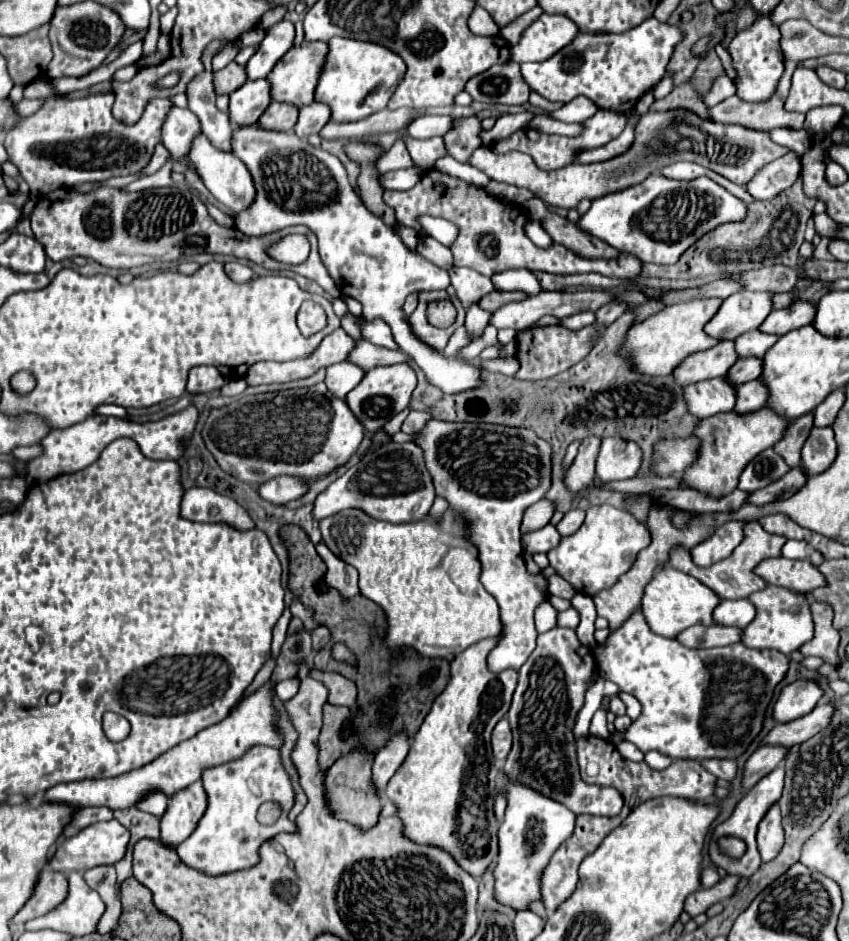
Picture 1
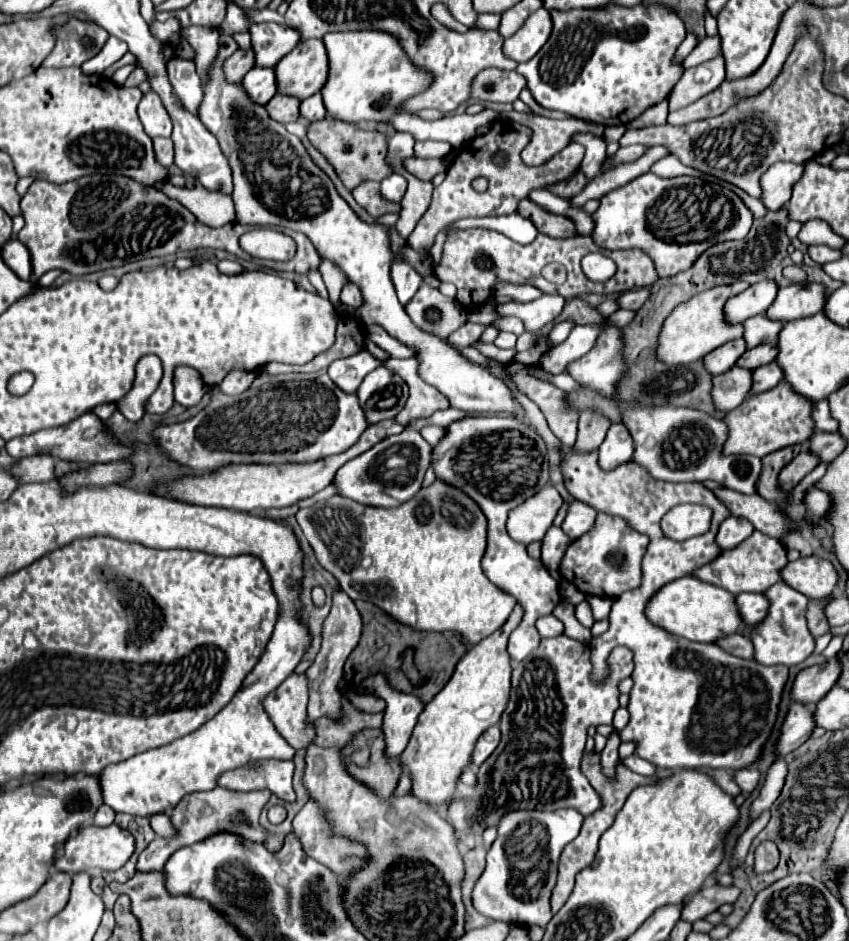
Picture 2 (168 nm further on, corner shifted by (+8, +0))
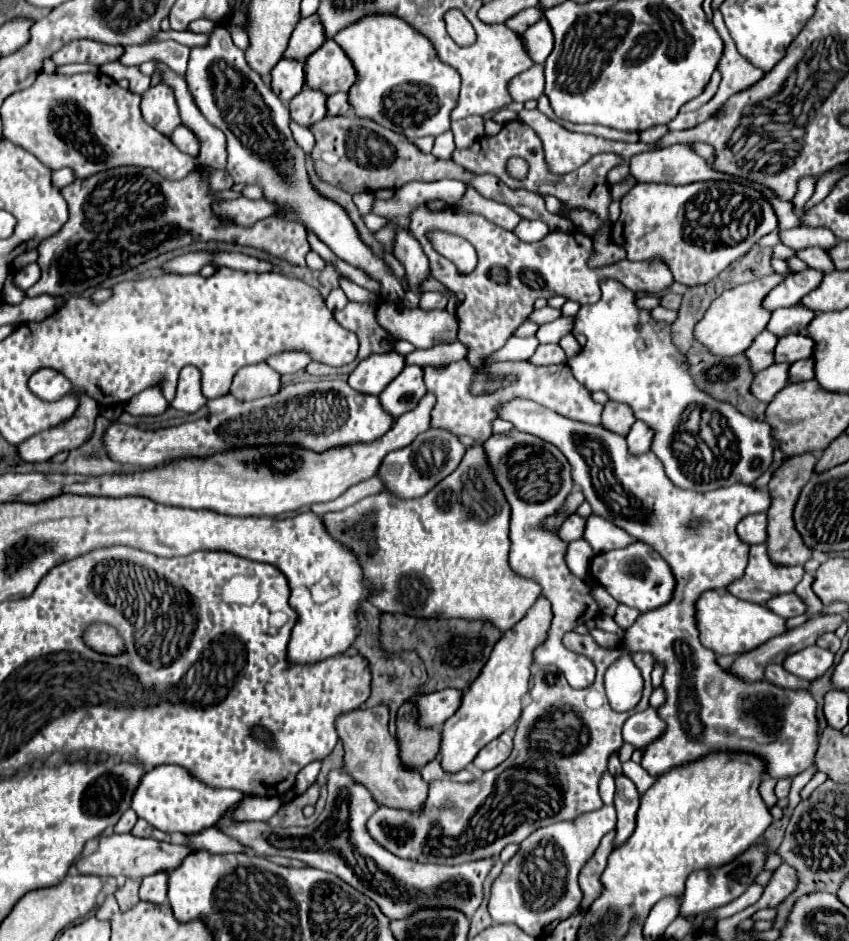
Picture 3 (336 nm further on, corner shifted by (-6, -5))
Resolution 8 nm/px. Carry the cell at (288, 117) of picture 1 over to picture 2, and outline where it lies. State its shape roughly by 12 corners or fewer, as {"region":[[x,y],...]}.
{"region":[[278,93],[266,105],[282,125],[300,117],[298,99]]}

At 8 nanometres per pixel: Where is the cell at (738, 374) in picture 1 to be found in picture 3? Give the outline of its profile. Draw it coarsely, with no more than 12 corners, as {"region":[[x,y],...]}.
{"region":[[790,334],[776,344],[776,362],[812,356],[812,338]]}

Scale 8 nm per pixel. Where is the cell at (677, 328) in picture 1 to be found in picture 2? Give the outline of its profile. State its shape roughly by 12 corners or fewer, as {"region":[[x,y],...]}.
{"region":[[748,283],[678,305],[658,333],[658,361],[686,365],[742,337],[722,307]]}

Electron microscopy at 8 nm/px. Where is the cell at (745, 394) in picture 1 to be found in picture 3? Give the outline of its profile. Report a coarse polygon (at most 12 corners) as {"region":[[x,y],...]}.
{"region":[[814,358],[790,366],[790,382],[814,378]]}

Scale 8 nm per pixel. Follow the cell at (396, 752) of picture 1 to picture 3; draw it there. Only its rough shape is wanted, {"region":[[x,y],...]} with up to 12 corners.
{"region":[[462,690],[412,698],[426,728],[440,726],[458,710]]}

